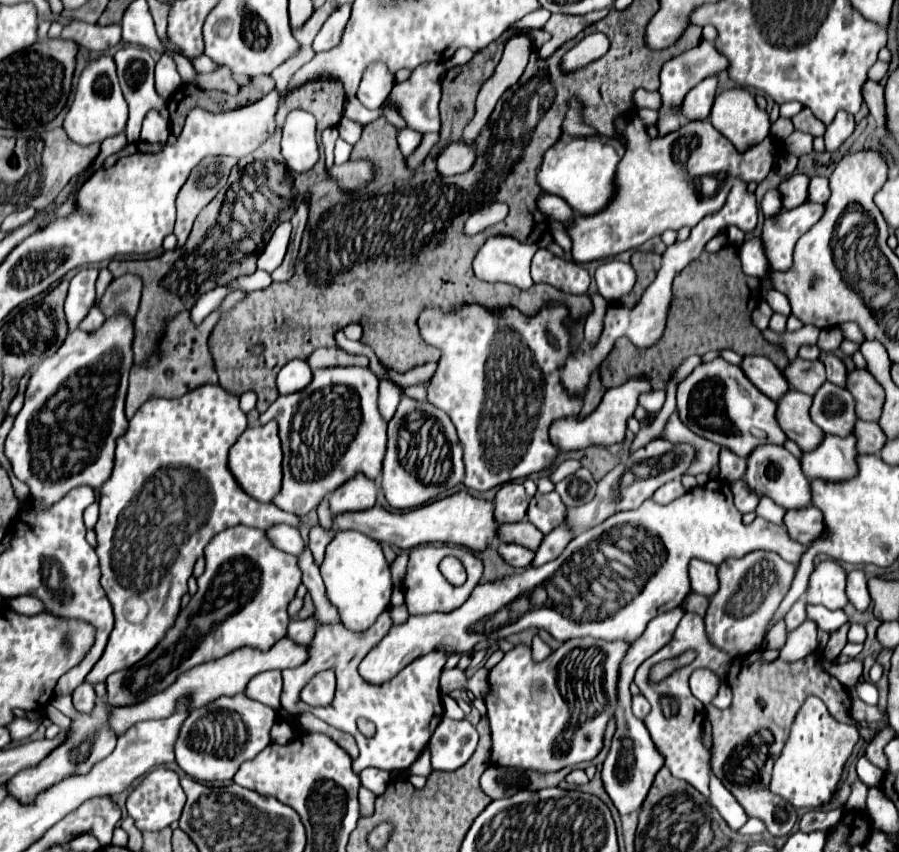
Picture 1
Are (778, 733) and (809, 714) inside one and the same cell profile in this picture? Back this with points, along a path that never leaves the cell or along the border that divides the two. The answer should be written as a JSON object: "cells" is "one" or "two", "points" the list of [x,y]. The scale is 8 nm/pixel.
{"cells":"two","points":[[782,753],[782,749],[788,740],[792,723],[808,697],[814,696],[821,699],[826,704],[829,712]]}

